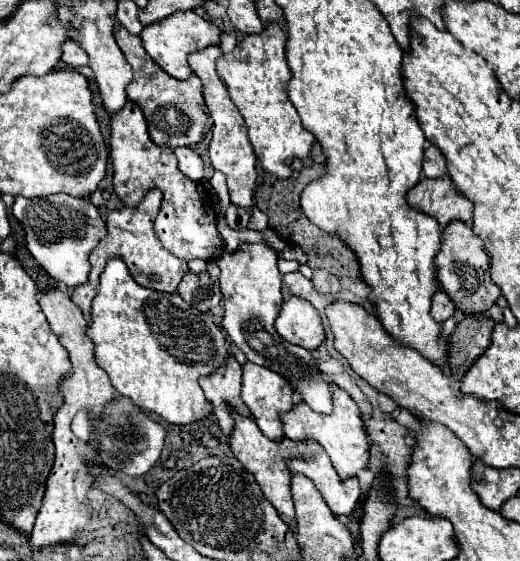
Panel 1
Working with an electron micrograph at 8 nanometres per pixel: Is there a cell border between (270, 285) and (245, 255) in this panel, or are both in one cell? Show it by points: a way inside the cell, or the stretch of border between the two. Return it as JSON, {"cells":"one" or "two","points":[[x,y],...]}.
{"cells":"one","points":[[244,271]]}

